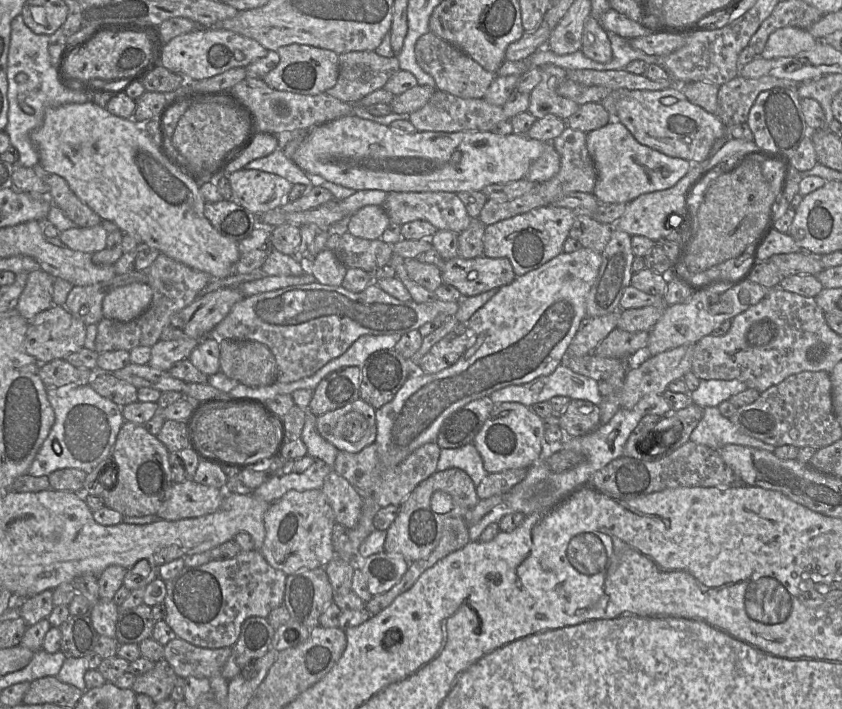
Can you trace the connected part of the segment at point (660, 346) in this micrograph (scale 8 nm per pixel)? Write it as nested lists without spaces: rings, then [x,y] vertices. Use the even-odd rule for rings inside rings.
[[[748,279],[734,287],[727,287],[726,285],[720,284],[693,292],[693,295],[687,302],[666,307],[662,317],[649,331],[648,345],[642,357],[657,355],[683,345],[696,344],[704,336],[712,334],[723,322],[732,320],[738,314],[746,311],[750,306],[761,301],[769,289],[771,288],[766,288]],[[744,292],[748,293],[748,299],[742,301],[740,294]],[[720,295],[724,304],[728,302],[728,311],[726,312],[714,311],[714,304]]]

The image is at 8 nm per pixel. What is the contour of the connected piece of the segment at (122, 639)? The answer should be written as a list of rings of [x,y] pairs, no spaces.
[[[144,602],[127,610],[119,610],[115,638],[119,644],[139,644],[152,637],[155,620],[152,609]]]

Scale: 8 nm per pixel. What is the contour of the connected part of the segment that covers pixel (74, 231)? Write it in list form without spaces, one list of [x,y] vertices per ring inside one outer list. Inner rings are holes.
[[[97,225],[91,228],[74,227],[59,232],[59,239],[69,249],[93,254],[106,249],[107,232]]]

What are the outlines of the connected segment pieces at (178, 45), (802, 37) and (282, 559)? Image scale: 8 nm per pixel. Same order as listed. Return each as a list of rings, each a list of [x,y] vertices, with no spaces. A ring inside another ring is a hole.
[[[197,27],[164,44],[161,65],[181,74],[187,80],[202,80],[232,68],[246,68],[252,62],[265,57],[267,53],[268,50],[254,39],[225,29]]]
[[[783,27],[769,35],[760,56],[765,59],[795,56],[811,49],[816,43],[817,39],[807,29]]]
[[[321,489],[288,491],[281,499],[270,503],[264,523],[266,536],[260,552],[273,568],[287,576],[302,568],[325,568],[335,557],[332,533],[336,520]]]

